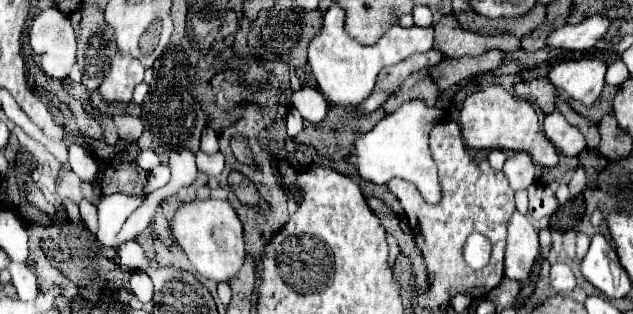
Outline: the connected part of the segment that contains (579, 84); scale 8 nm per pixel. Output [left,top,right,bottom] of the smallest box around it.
[549,59,607,107]

